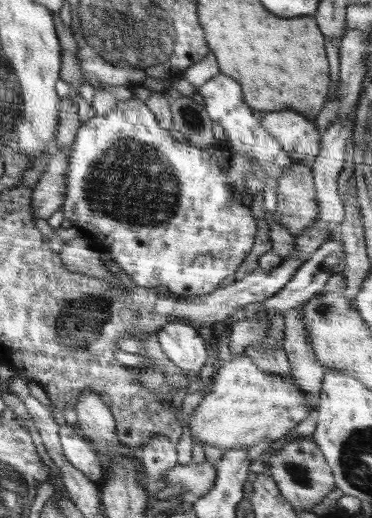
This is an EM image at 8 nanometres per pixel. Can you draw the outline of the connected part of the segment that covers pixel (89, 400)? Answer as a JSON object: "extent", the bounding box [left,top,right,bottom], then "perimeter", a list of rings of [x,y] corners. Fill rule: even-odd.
{"extent":[74,389,120,451],"perimeter":[[[93,389],[80,396],[74,409],[78,418],[77,428],[93,442],[97,451],[120,443],[116,435],[116,420]]]}

